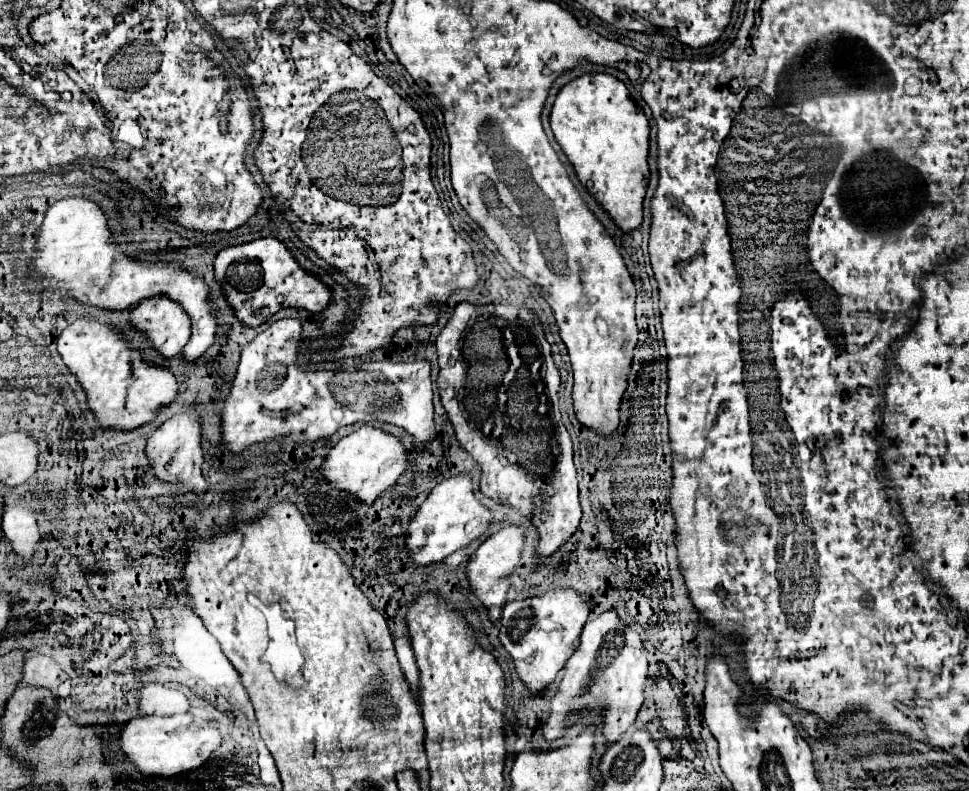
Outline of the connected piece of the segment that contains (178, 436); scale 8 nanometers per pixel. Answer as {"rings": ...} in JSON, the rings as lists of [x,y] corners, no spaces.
{"rings":[[[178,414],[172,420],[164,422],[154,434],[148,438],[146,444],[146,456],[152,466],[152,472],[158,480],[170,482],[170,484],[180,484],[184,492],[192,492],[198,498],[204,496],[206,492],[206,480],[202,476],[202,448],[200,448],[200,422],[198,414]]]}

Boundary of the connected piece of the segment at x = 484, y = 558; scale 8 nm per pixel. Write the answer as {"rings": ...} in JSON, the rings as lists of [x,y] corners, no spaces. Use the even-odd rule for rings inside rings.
{"rings":[[[514,524],[506,526],[506,528],[498,530],[496,534],[492,534],[490,538],[486,538],[480,544],[480,548],[470,556],[470,560],[466,564],[466,578],[468,578],[470,590],[484,604],[484,608],[488,610],[488,616],[490,616],[492,622],[500,620],[500,612],[502,612],[502,606],[504,606],[504,596],[506,596],[506,592],[510,588],[508,574],[520,562],[522,540],[524,540],[524,530],[520,526],[514,526]]]}

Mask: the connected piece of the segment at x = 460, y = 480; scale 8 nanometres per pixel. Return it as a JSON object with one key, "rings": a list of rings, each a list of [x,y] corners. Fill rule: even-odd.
{"rings":[[[460,474],[432,488],[428,498],[418,506],[416,514],[410,520],[410,526],[404,532],[406,534],[404,548],[414,566],[434,564],[454,554],[456,550],[468,546],[472,540],[476,540],[482,532],[488,530],[490,520],[492,512],[474,498],[470,476]]]}

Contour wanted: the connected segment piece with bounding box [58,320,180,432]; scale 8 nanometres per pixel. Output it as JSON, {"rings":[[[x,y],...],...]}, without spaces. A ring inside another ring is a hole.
{"rings":[[[76,320],[70,324],[58,338],[58,354],[84,388],[88,408],[102,430],[128,432],[150,424],[156,412],[176,402],[180,394],[176,378],[168,368],[146,364],[138,350],[128,348],[124,340],[120,340],[120,334],[92,320]]]}

